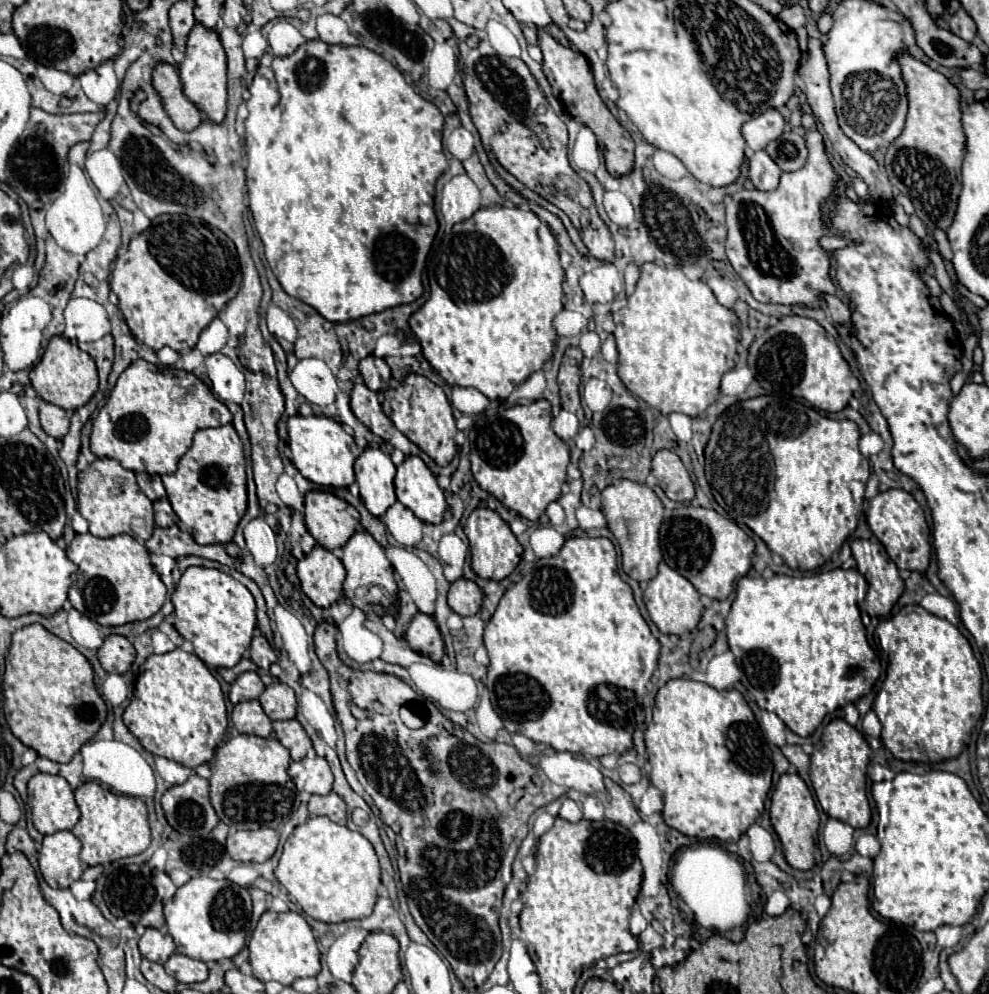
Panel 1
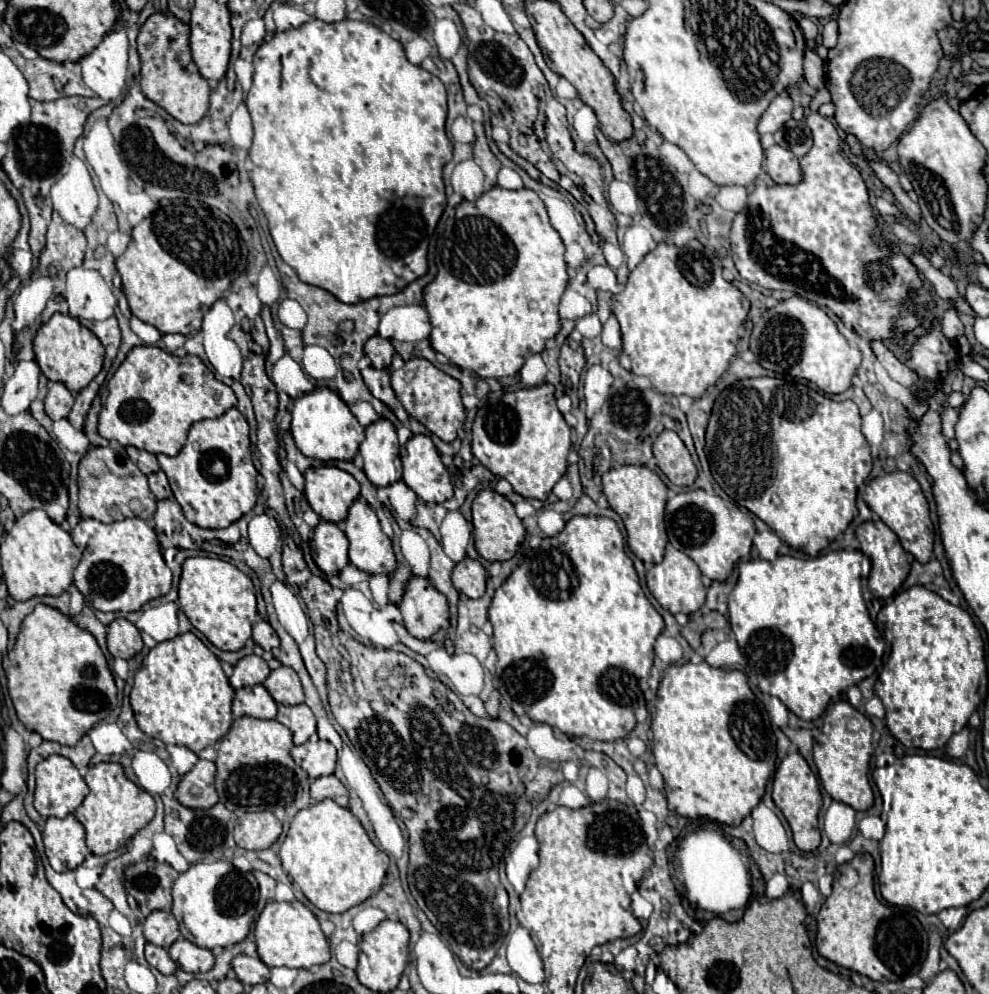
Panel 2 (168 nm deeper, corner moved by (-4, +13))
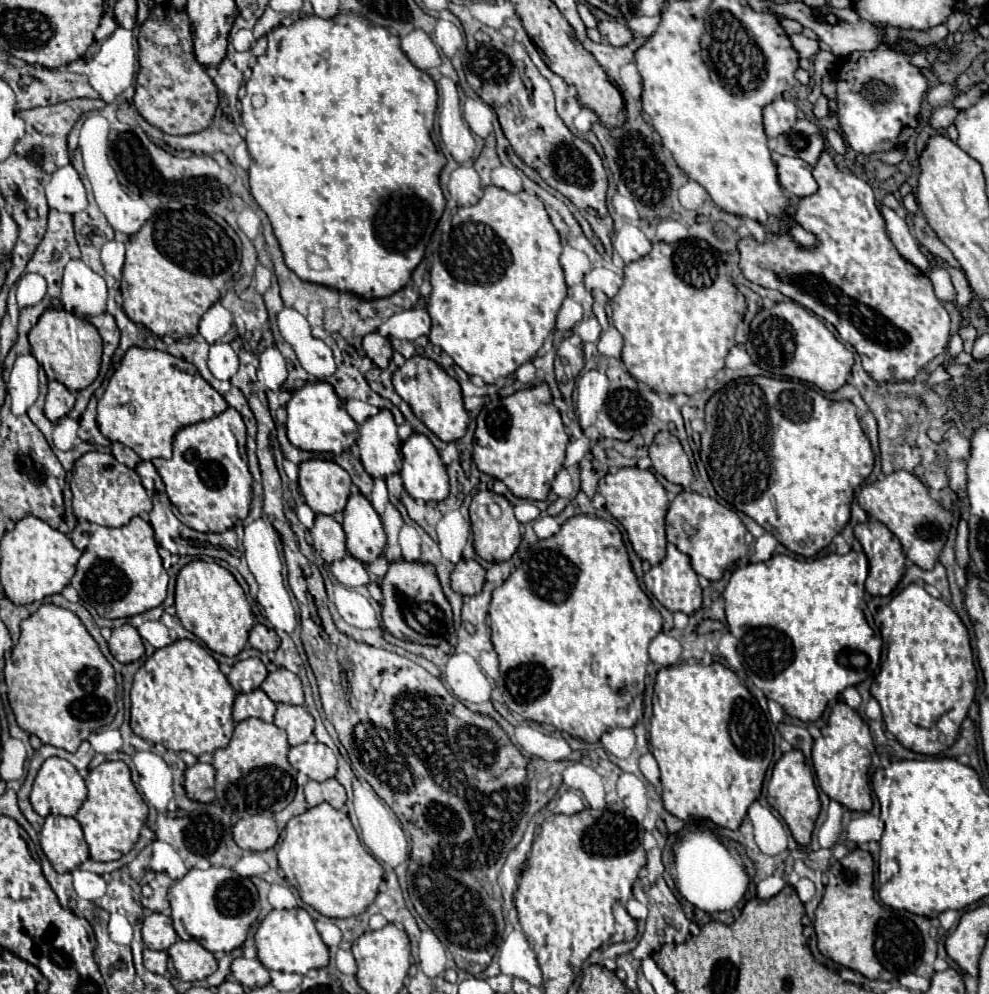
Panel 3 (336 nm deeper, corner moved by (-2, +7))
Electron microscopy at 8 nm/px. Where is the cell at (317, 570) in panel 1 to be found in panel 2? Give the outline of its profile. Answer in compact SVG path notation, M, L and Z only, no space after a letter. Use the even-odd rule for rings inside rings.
M321 520L313 528L311 556L327 576L341 572L349 564L347 546L347 536L335 522Z

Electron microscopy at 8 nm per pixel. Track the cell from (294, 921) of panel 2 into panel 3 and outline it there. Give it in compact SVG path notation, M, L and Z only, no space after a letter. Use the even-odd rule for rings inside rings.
M303 908L271 910L255 932L255 946L259 960L267 970L307 974L313 968L319 970L329 964L329 948L321 940L313 918Z

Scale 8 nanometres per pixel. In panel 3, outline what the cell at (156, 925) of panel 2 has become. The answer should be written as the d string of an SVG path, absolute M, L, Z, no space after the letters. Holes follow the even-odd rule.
M159 912L149 914L143 920L143 942L149 950L167 950L177 942L177 934L173 930L171 918Z

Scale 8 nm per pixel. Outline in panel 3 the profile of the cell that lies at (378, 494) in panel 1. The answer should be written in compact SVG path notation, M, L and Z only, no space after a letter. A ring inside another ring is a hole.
M381 410L359 426L357 446L365 472L371 478L387 478L401 472L401 440L389 410Z

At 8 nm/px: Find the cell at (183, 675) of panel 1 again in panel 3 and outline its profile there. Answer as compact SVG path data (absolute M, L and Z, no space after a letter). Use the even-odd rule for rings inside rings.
M177 640L165 648L155 650L155 654L147 658L147 662L137 670L131 686L131 728L143 740L163 744L167 750L187 750L193 756L201 756L229 744L235 728L231 718L233 700L235 690L219 670L219 664L213 660L213 656L193 640Z

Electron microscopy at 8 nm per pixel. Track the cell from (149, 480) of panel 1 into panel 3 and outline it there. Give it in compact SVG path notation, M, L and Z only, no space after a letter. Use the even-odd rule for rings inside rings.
M111 444L111 450L113 450L113 456L121 462L121 464L125 464L127 468L135 468L139 462L141 462L141 458L131 450L131 448L127 448L127 446L123 446L123 444Z

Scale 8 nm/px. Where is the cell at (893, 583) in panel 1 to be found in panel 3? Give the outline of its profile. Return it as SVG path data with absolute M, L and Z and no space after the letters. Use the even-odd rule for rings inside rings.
M877 520L857 524L853 532L869 560L865 590L871 596L889 596L905 574L905 554L901 542Z

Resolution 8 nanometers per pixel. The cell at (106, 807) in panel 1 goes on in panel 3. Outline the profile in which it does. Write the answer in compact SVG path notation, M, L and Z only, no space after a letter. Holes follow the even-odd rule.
M117 760L117 762L103 762L97 768L93 768L89 772L89 776L85 778L89 796L85 800L85 804L77 810L75 820L81 824L83 832L85 832L85 840L89 844L89 854L93 860L97 862L111 862L111 860L119 860L123 854L127 854L137 838L141 828L147 822L149 816L149 808L143 802L143 798L139 796L137 788L133 786L129 768L125 762Z

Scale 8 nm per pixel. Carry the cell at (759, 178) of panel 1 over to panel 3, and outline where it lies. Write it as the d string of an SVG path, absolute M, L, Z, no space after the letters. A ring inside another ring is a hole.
M781 156L777 162L777 174L779 174L779 184L795 194L795 196L809 196L817 190L817 182L811 176L811 166L803 162L801 158L791 158L791 156Z

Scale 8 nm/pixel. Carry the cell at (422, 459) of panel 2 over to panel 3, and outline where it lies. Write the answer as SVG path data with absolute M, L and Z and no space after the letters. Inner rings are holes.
M411 434L401 452L401 480L409 496L423 502L443 502L449 496L449 476L431 440L423 434Z

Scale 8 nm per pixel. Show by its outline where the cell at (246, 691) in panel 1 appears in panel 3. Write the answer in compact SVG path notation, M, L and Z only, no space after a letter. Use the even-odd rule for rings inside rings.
M259 658L239 660L239 662L231 668L231 672L229 672L229 676L227 676L227 680L229 680L229 684L235 688L235 692L243 692L243 688L241 688L241 682L243 682L243 680L251 680L251 682L253 682L253 690L255 690L255 688L261 686L261 682L263 682L265 678L267 678L267 668L265 668L265 664L263 664Z

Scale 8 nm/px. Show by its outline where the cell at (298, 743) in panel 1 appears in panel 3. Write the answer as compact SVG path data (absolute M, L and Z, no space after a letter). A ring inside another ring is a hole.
M277 704L275 726L283 728L287 732L291 746L307 742L313 734L313 724L315 724L313 716L305 710L305 706Z

